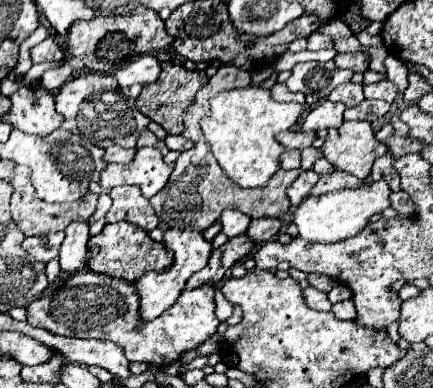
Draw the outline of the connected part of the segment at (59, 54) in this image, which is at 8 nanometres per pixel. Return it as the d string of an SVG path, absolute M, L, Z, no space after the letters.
M54 37L44 39L42 43L34 45L30 49L30 57L32 63L42 63L42 61L60 61L64 57L64 51L58 47L58 43L54 41Z

